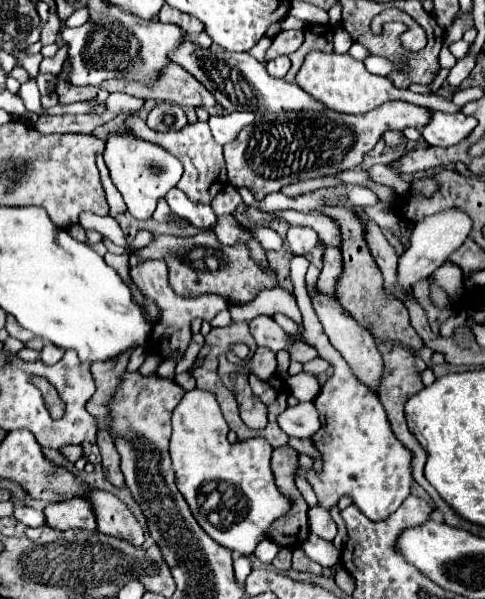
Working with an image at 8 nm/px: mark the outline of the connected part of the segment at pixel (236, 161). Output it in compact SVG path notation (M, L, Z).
M390 100L360 116L340 114L334 110L322 112L268 112L262 120L240 130L234 142L224 146L228 168L228 182L232 186L246 186L256 200L298 180L312 180L322 176L336 176L342 170L356 170L364 156L376 146L386 130L404 130L406 126L424 128L430 122L426 108Z

